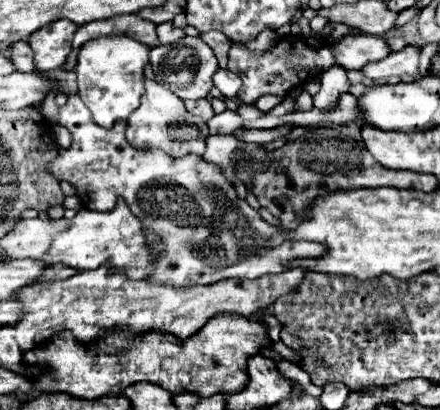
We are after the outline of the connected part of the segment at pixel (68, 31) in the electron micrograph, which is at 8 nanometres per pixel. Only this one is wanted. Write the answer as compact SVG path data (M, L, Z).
M57 20L55 24L47 24L29 38L29 46L33 50L33 60L37 70L55 70L63 68L67 54L71 52L71 42L77 26L71 20Z

